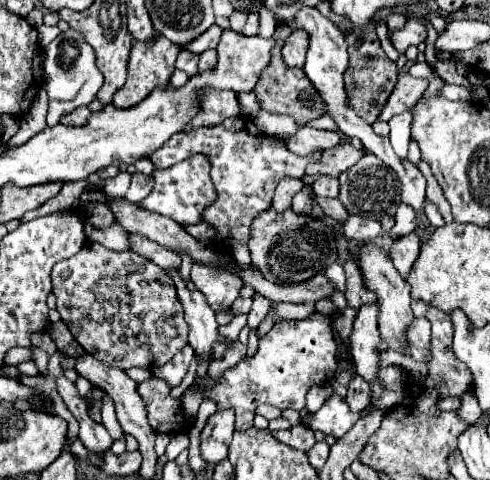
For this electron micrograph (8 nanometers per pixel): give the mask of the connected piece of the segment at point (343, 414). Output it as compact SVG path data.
M331 395L323 407L313 413L307 419L307 425L313 431L323 431L325 435L333 435L333 437L343 437L360 418L360 412L353 412L347 407L345 399L341 399L339 395Z

